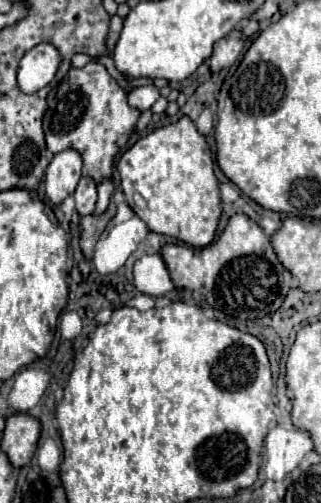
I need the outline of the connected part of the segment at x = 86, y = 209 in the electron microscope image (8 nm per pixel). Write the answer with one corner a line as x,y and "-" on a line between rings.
81,178
77,184
77,190
73,192
75,204
77,204
77,212
81,216
87,216
95,210
95,202
97,202
97,186
95,182
91,182
91,178

